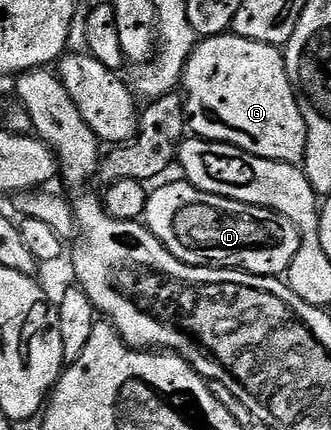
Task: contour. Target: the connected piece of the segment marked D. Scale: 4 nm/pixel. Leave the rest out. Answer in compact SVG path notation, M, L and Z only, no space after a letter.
M186 180L159 186L147 195L145 225L161 244L177 260L190 266L214 266L224 270L244 270L247 274L260 274L266 278L286 275L293 256L299 251L300 234L295 225L276 210L266 210L264 206L252 204L239 198L226 198L209 192L201 192Z

